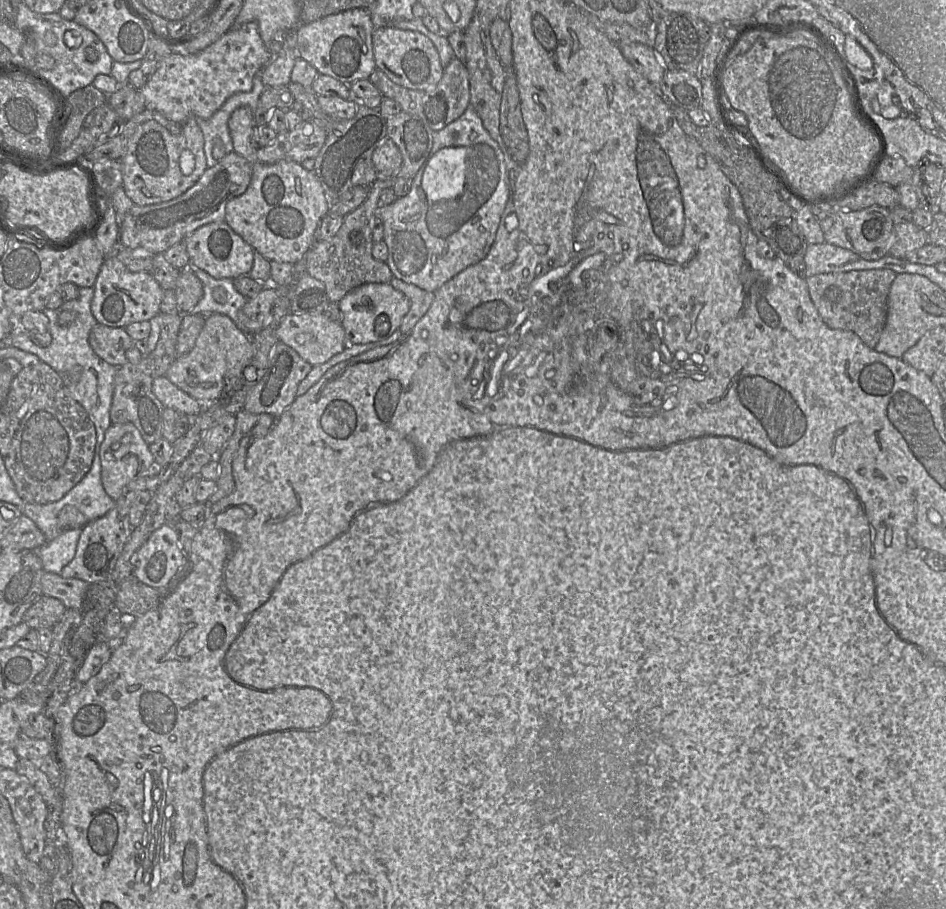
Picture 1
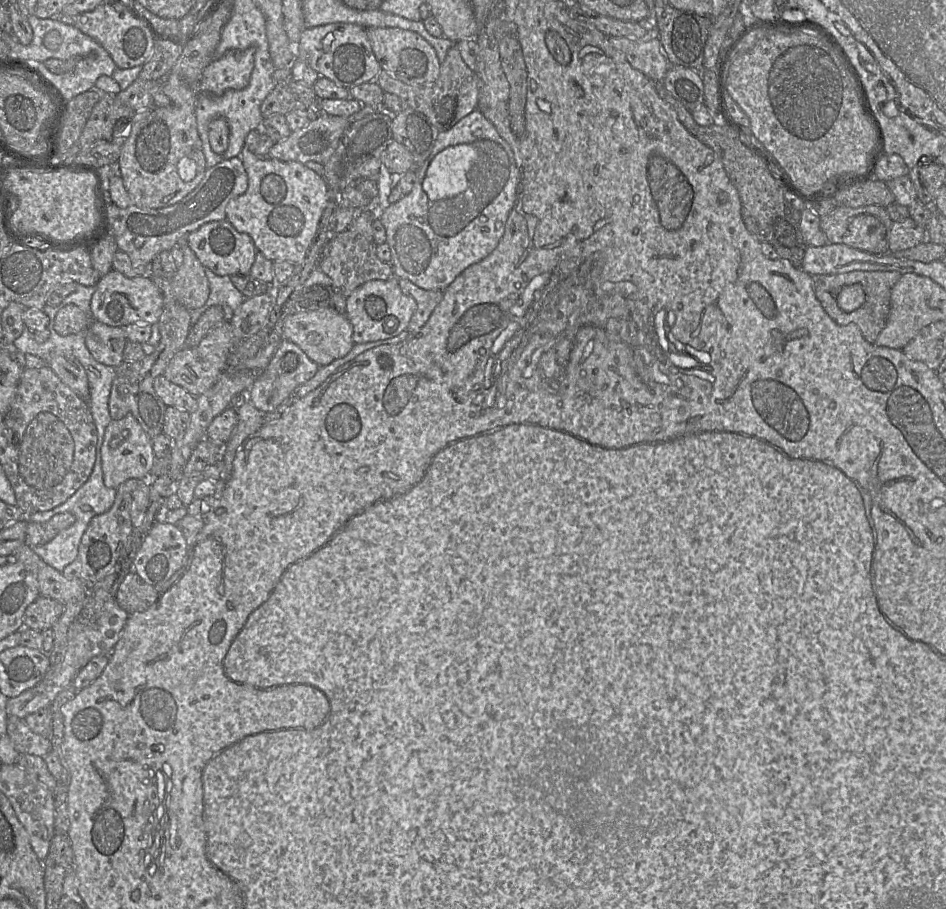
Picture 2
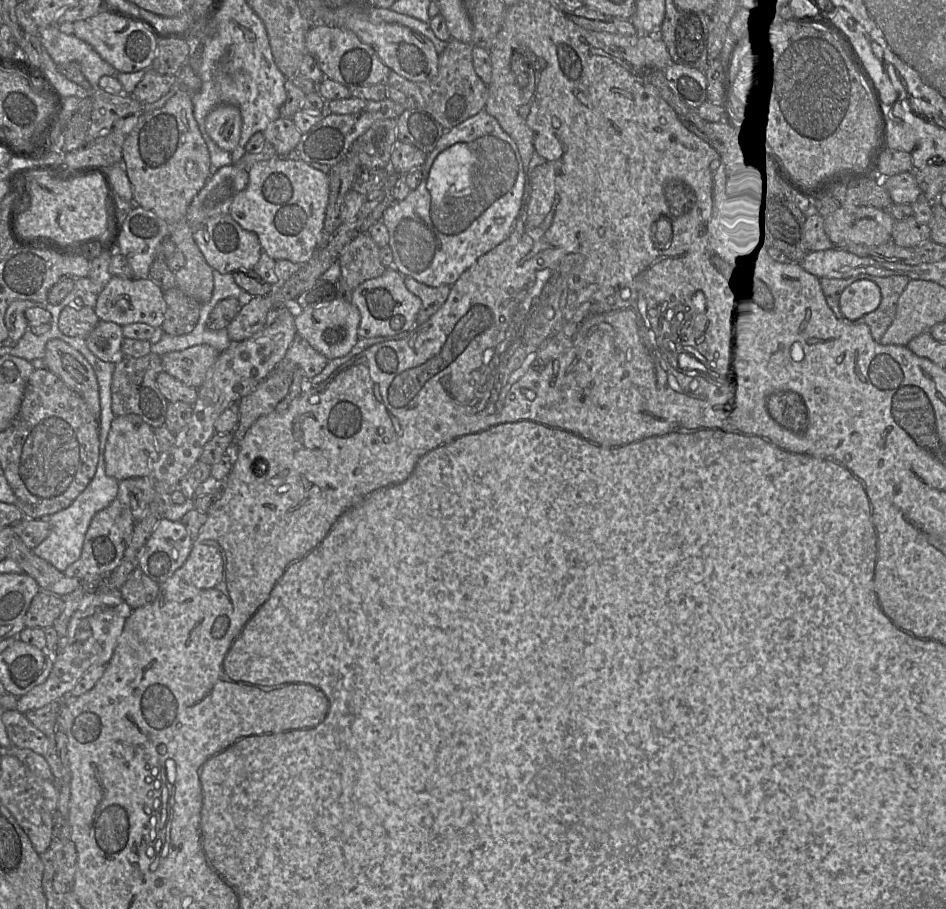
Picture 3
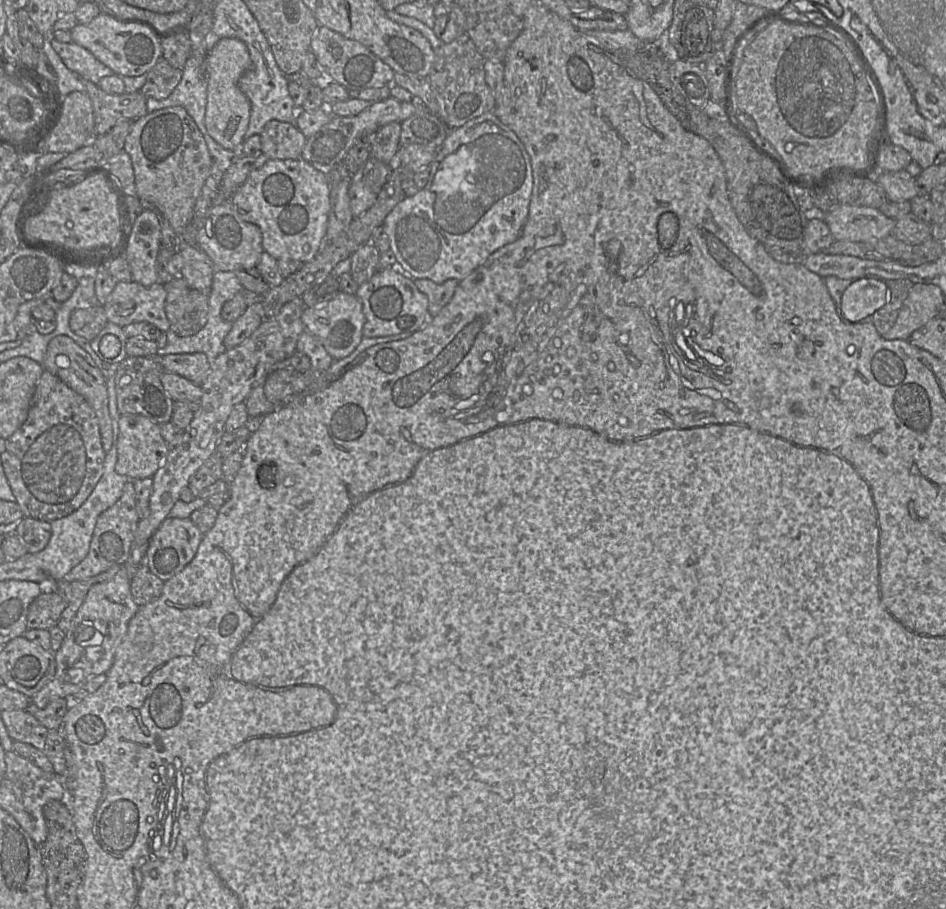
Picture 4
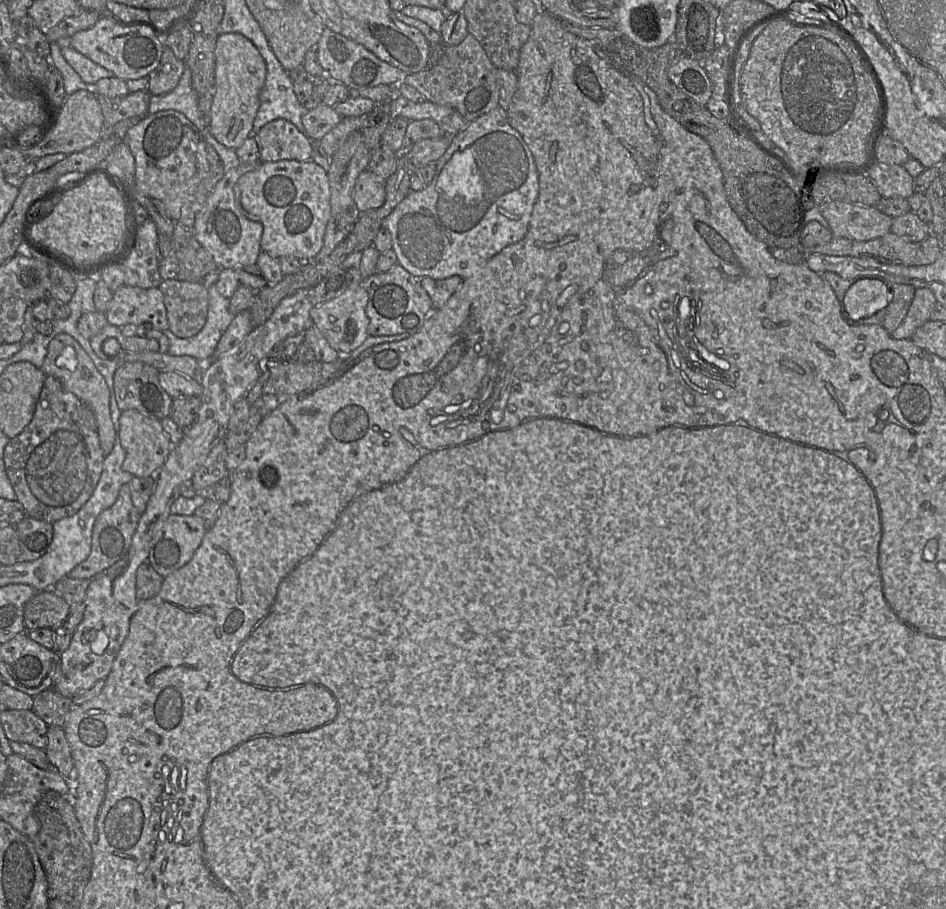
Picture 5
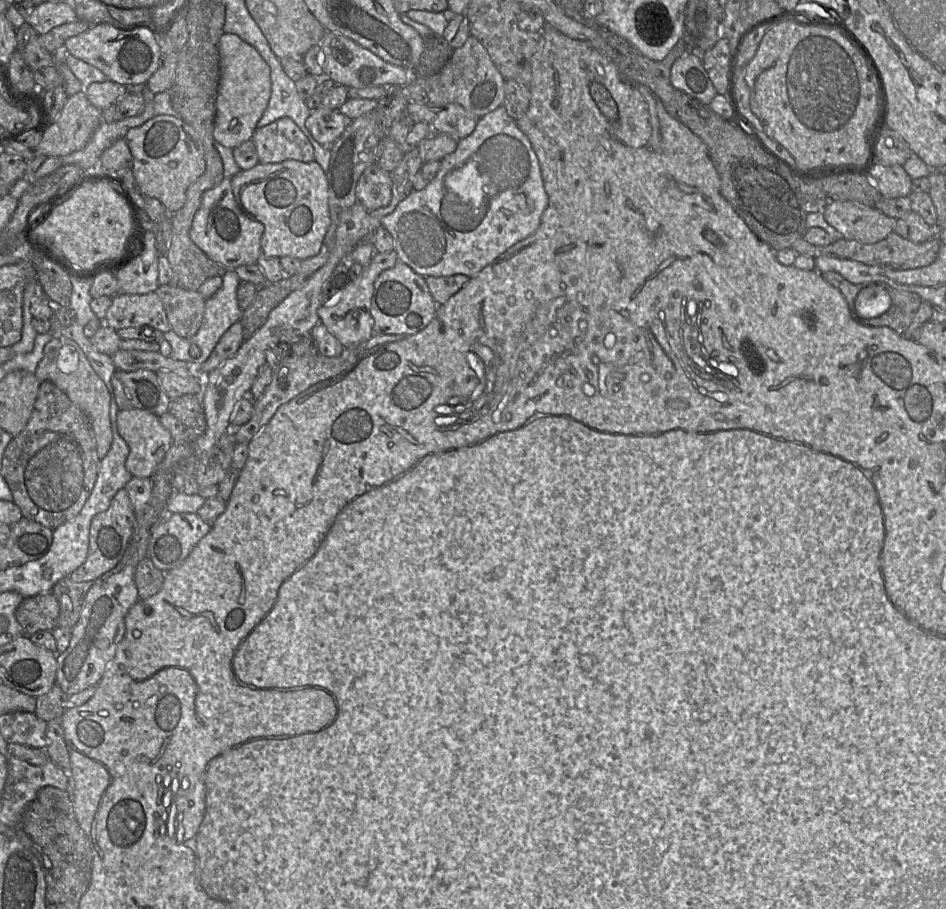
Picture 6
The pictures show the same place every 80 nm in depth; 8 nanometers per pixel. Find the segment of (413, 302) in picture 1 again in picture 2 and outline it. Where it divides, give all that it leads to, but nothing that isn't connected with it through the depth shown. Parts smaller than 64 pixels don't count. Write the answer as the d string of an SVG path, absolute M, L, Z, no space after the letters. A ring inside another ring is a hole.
M408 279L398 280L402 292L412 296L417 303L417 308L406 330L416 332L425 325L435 307L441 302L444 293L441 290L424 290Z

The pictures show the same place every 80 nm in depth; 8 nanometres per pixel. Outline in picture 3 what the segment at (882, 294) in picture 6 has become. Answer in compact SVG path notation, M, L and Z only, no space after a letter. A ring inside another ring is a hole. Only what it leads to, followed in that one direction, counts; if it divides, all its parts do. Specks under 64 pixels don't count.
M859 280L843 290L840 297L840 310L844 317L854 321L875 311L880 302L879 286L869 280Z

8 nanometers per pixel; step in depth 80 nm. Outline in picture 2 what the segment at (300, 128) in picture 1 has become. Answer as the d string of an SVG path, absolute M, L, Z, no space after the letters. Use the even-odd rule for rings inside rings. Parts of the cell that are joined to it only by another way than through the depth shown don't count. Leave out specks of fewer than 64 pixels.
M363 105L360 111L349 117L331 116L321 113L316 119L311 120L305 127L292 131L286 139L275 143L269 151L268 158L281 161L298 161L302 164L309 161L325 164L335 152L339 140L346 128L352 122L377 111L385 111L385 109L383 106Z

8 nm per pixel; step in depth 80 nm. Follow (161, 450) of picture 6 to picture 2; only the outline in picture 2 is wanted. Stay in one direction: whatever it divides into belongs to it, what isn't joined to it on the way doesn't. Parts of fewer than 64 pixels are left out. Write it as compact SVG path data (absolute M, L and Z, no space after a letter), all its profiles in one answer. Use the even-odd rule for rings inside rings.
M133 416L112 420L105 430L101 461L104 484L108 488L117 489L129 479L151 479L151 471L156 463L152 439Z

